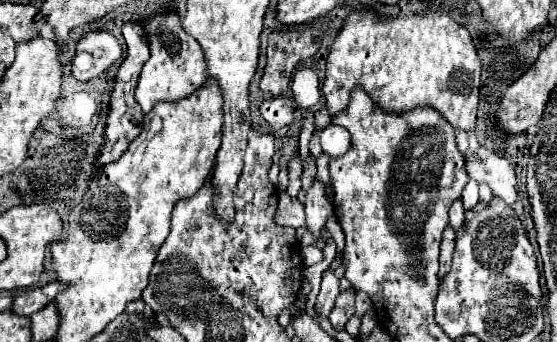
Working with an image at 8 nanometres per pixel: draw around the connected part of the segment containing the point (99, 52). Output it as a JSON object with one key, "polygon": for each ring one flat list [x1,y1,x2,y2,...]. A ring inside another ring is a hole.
{"polygon":[[105,30,89,32,77,44,71,76,79,82,97,78,119,60,119,52,119,40,113,34]]}

